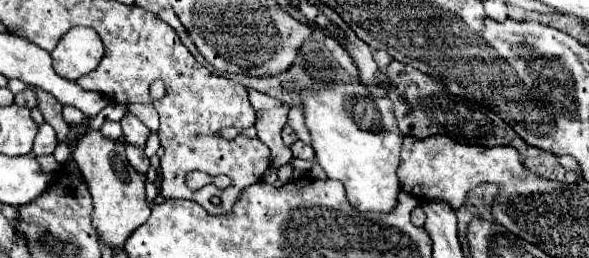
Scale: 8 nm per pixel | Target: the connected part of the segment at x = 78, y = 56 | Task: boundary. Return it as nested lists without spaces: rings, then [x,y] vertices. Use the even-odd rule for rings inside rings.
[[[73,27],[63,35],[59,45],[51,53],[53,69],[61,77],[77,81],[99,65],[103,53],[105,47],[97,31],[89,27]]]

